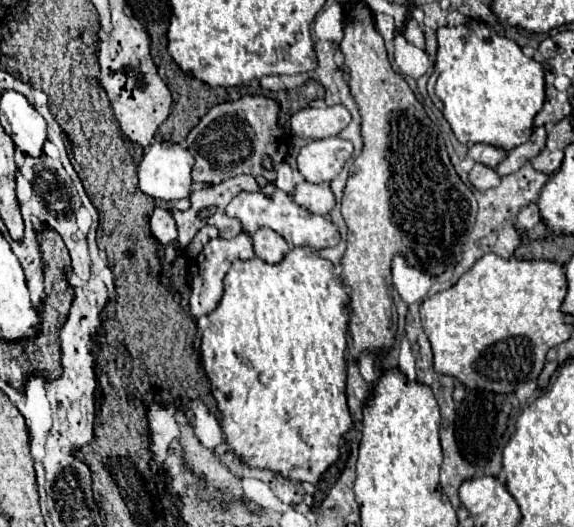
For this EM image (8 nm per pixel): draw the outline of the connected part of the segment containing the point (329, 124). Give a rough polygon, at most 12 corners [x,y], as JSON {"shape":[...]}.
{"shape":[[312,101],[289,125],[303,141],[339,135],[351,121],[343,105]]}

